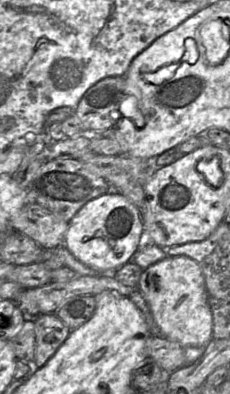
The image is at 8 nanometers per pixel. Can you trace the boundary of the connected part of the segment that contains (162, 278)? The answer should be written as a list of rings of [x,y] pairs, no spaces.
[[[168,256],[144,269],[138,290],[163,336],[182,347],[206,347],[213,339],[213,319],[201,265],[186,256]]]

